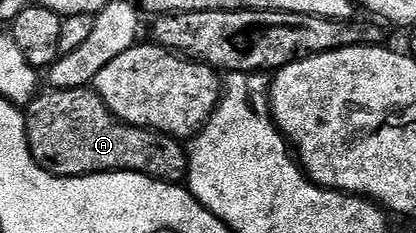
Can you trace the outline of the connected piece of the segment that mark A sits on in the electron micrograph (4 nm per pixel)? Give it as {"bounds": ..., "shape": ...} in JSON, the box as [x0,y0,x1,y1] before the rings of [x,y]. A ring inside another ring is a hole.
{"bounds":[26,87,188,184],"shape":[[[79,87],[65,91],[49,90],[26,107],[28,120],[28,148],[33,161],[51,175],[73,179],[79,175],[104,175],[108,171],[129,171],[157,179],[163,183],[183,184],[188,177],[188,153],[185,144],[171,135],[123,123],[102,101],[95,89]]]}

